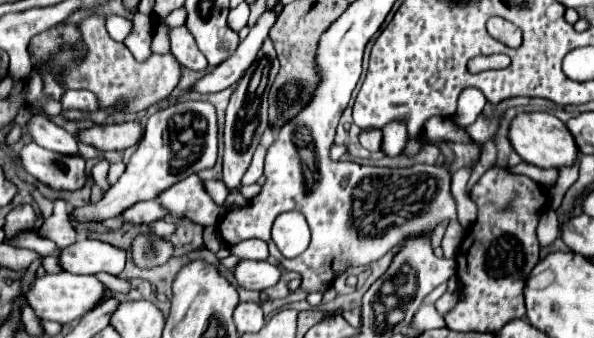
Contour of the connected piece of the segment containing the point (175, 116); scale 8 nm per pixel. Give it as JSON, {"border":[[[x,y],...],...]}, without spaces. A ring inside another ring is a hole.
{"border":[[[180,101],[164,111],[158,111],[148,117],[144,137],[130,157],[124,175],[110,185],[104,197],[98,203],[88,203],[84,207],[72,209],[68,215],[80,223],[102,223],[112,217],[120,217],[128,207],[138,201],[158,199],[164,189],[170,189],[174,183],[186,179],[192,173],[214,167],[218,157],[218,119],[216,109],[208,101]],[[198,117],[206,119],[200,125]]]}

